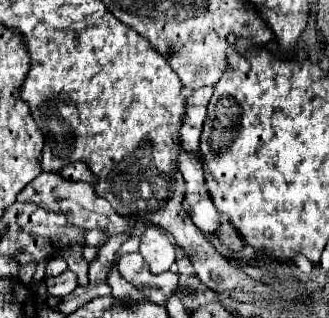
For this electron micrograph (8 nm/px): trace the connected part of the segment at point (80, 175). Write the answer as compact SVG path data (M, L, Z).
M83 163L67 165L67 167L61 171L61 175L67 177L67 179L71 179L71 181L87 181L87 183L91 183L91 185L97 181L97 179L93 177L93 173L89 173L87 165L83 165Z

